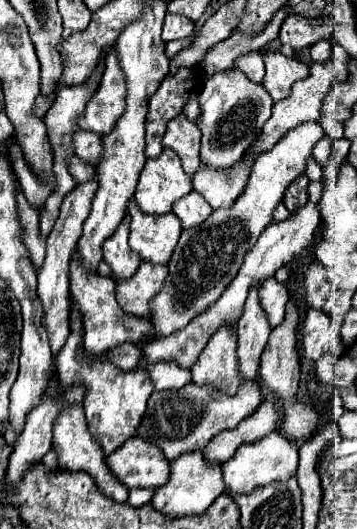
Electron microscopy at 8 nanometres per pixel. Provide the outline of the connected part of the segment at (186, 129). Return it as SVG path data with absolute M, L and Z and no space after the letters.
M183 114L175 116L167 124L167 132L163 136L163 148L175 150L183 162L183 170L193 176L197 170L197 158L199 158L199 142L201 134L193 122L189 122Z

